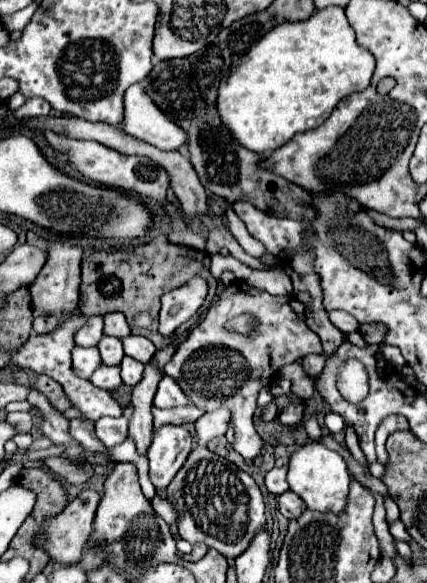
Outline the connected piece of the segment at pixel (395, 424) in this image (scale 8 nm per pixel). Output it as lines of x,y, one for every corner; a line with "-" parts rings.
389,415
389,417
385,417
381,421
379,429
375,432
375,448
377,457
379,457
379,463
383,463
383,465
389,463
387,451
385,451
385,441
387,441
387,437
393,431
399,431
399,429
409,429
407,417
403,417
403,415

